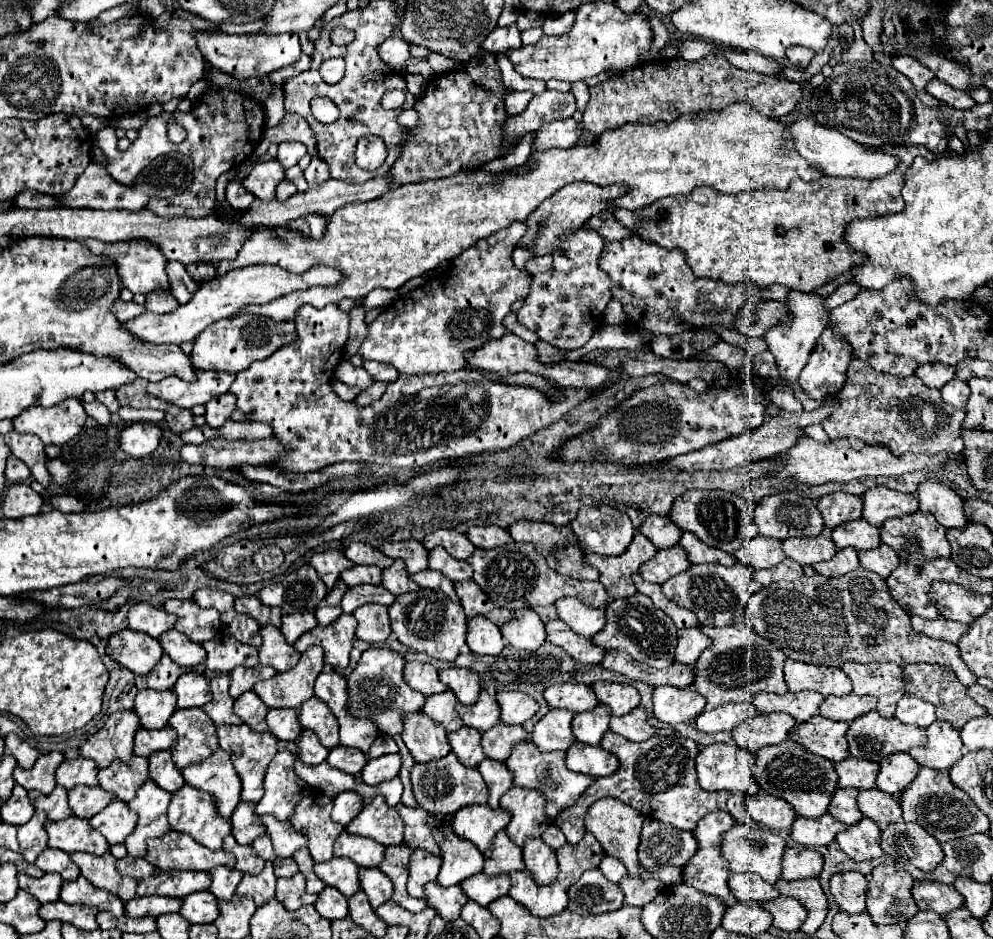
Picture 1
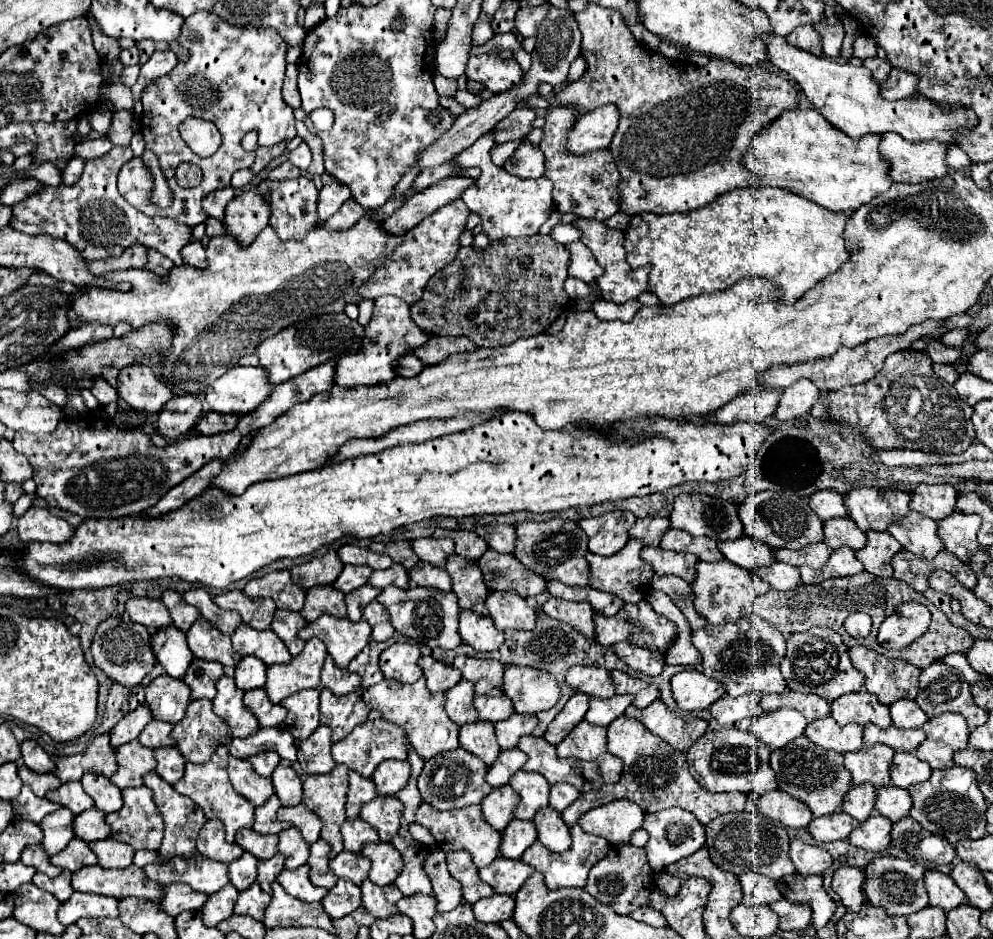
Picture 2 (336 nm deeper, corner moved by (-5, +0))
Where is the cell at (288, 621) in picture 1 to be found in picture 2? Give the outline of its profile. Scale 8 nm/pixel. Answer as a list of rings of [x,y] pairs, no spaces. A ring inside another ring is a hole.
[[[275,610],[273,622],[271,622],[271,630],[285,642],[285,646],[289,648],[291,656],[299,656],[299,652],[303,650],[305,642],[297,636],[297,632],[305,626],[307,622],[301,618],[299,612],[289,612],[289,610]]]

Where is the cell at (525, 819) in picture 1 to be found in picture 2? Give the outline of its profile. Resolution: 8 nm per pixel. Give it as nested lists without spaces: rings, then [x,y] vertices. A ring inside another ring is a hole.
[[[519,770],[509,780],[511,788],[519,794],[521,802],[515,808],[515,816],[521,820],[531,820],[539,808],[549,804],[549,782],[541,774],[531,774]]]

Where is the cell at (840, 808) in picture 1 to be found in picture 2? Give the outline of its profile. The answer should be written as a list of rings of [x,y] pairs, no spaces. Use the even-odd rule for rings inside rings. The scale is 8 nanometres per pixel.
[[[871,784],[851,786],[843,800],[843,812],[853,816],[855,820],[863,822],[873,814],[875,808],[875,788]]]

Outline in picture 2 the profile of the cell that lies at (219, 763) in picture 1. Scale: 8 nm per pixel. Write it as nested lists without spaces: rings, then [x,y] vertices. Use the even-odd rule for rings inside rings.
[[[229,756],[227,770],[229,770],[229,778],[231,778],[233,788],[241,796],[251,800],[255,806],[261,806],[271,794],[275,794],[271,778],[257,776],[257,772],[253,772],[253,766],[249,760],[237,760],[237,758]]]

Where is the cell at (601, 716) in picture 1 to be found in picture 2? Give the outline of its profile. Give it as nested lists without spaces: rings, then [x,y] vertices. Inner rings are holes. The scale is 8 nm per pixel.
[[[615,694],[613,698],[591,698],[591,706],[585,720],[597,726],[609,726],[617,716],[625,712],[625,708],[631,702],[633,702],[631,694],[623,694],[623,696]]]

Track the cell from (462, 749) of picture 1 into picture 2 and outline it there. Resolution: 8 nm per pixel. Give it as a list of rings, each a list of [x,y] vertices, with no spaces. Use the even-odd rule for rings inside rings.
[[[477,720],[473,724],[463,724],[459,728],[459,744],[467,752],[479,756],[487,766],[493,764],[501,752],[495,740],[493,722],[483,722],[483,720]]]

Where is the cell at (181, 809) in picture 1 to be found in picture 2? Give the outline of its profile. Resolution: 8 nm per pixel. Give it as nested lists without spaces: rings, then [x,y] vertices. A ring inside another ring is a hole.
[[[221,746],[211,756],[211,760],[205,762],[205,764],[187,762],[183,778],[179,782],[175,782],[173,788],[179,794],[189,796],[205,812],[205,818],[219,818],[225,824],[227,840],[233,842],[235,832],[239,828],[251,828],[253,826],[253,810],[255,810],[255,806],[249,804],[249,800],[241,798],[241,794],[237,794],[233,790],[231,780],[229,780],[229,774],[227,774],[227,758],[229,758],[229,748],[227,746]]]

